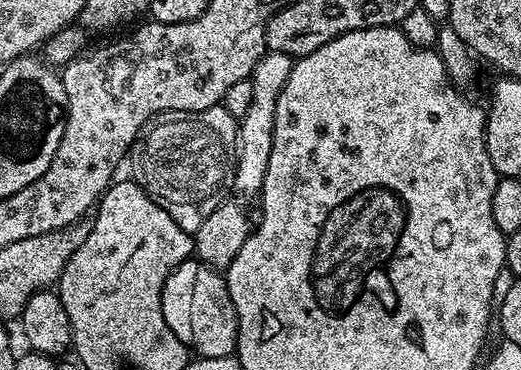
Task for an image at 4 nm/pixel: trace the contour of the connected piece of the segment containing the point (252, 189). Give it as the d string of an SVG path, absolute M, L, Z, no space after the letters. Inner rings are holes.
M272 50L262 55L262 59L251 72L249 80L252 84L252 105L248 112L238 119L236 132L236 165L234 167L233 193L238 193L239 199L257 199L262 193L264 176L268 172L268 156L272 156L272 140L276 124L276 104L280 92L284 92L284 84L288 84L288 76L292 76L295 59L289 54Z

